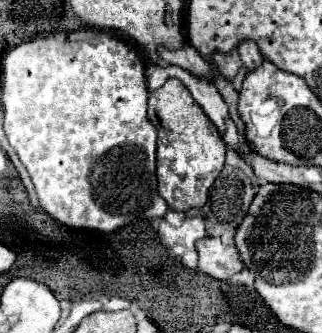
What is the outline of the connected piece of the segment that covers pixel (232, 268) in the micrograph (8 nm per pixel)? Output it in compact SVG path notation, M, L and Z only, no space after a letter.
M204 237L196 243L200 253L198 269L214 279L230 279L244 269L234 245L224 245L220 237Z

